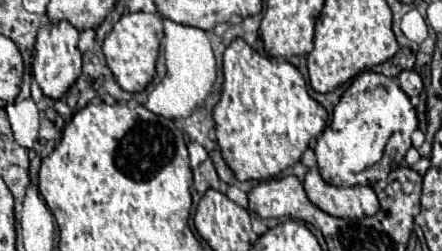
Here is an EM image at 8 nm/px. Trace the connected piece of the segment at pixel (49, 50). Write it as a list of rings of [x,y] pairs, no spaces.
[[[65,20],[59,24],[47,24],[37,32],[33,78],[39,84],[41,92],[51,100],[59,100],[61,96],[65,96],[81,74],[81,52],[77,48],[77,40],[79,40],[79,32]]]

